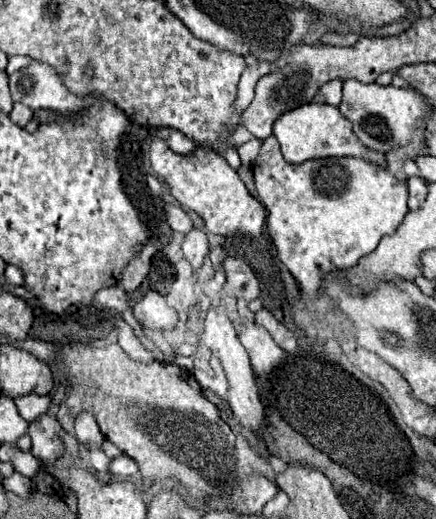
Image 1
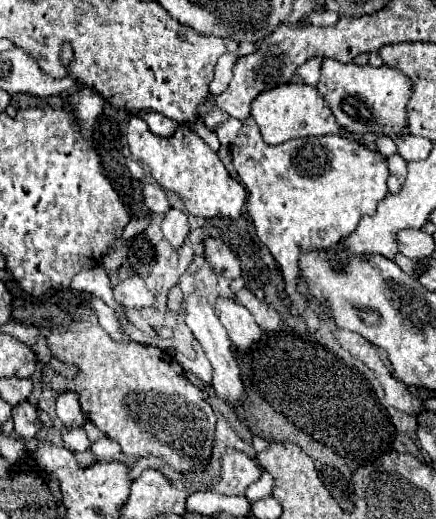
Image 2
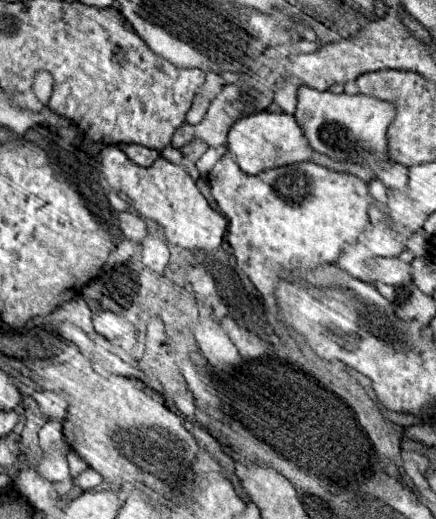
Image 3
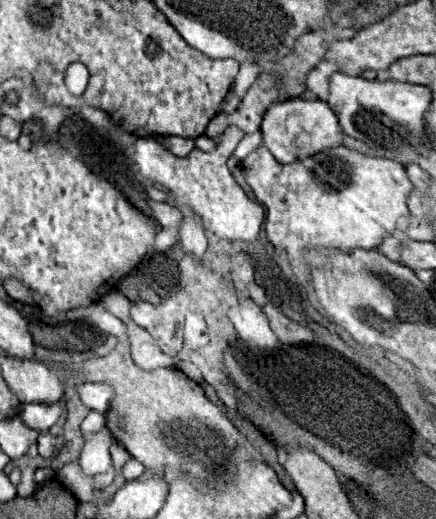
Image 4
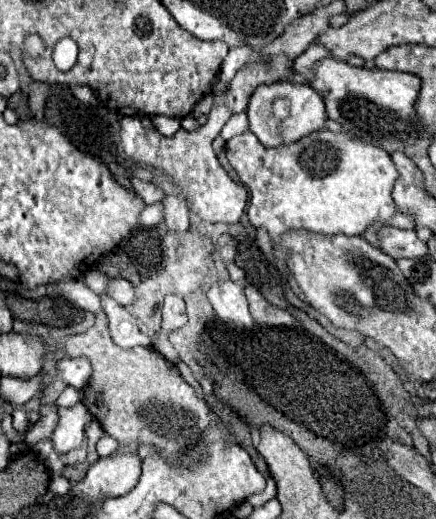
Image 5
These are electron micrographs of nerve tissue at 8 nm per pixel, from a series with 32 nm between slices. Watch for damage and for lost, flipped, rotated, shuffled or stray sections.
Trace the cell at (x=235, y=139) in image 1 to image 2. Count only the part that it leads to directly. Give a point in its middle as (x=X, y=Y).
(x=217, y=117)

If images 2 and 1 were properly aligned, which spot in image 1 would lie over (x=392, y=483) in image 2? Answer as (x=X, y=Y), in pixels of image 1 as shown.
(x=409, y=504)

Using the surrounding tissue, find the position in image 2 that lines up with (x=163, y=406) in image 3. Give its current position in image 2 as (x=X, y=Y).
(x=181, y=376)

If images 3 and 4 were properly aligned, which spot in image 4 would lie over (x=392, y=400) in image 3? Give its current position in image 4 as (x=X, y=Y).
(x=433, y=384)

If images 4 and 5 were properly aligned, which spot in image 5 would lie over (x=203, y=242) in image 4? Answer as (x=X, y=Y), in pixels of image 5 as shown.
(x=185, y=222)

